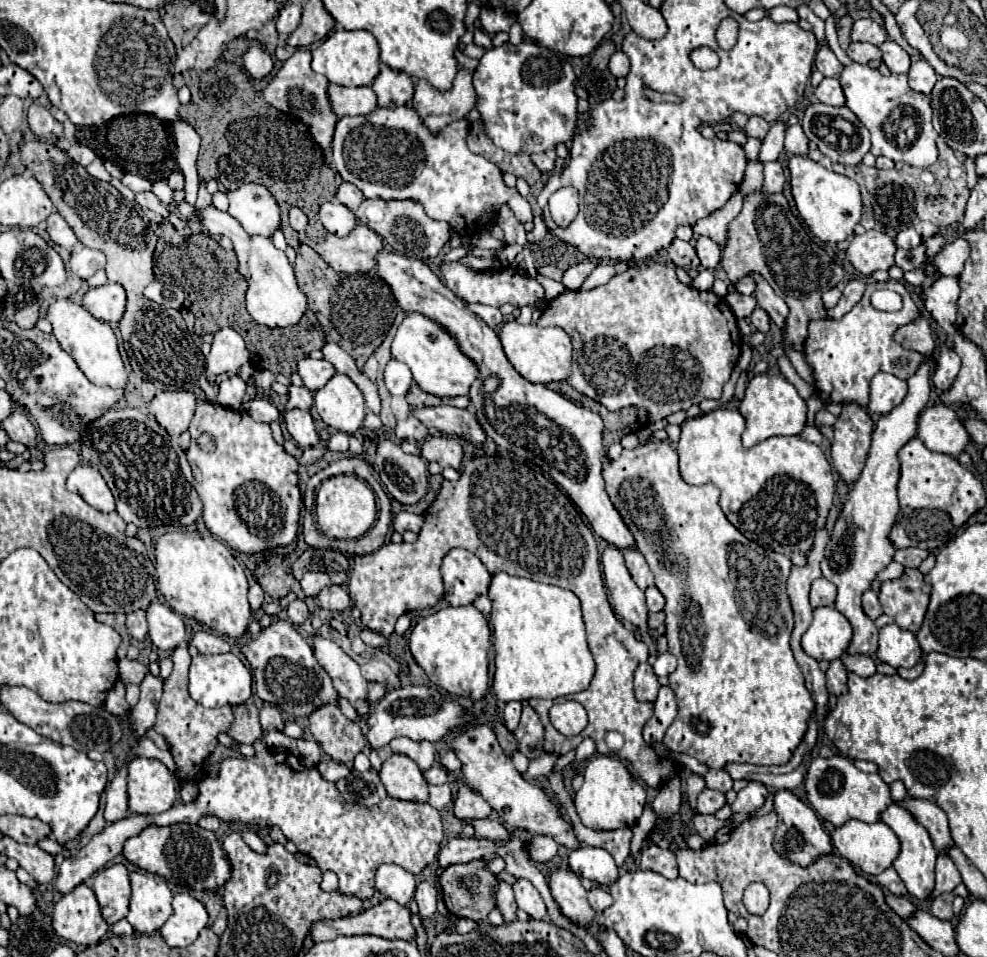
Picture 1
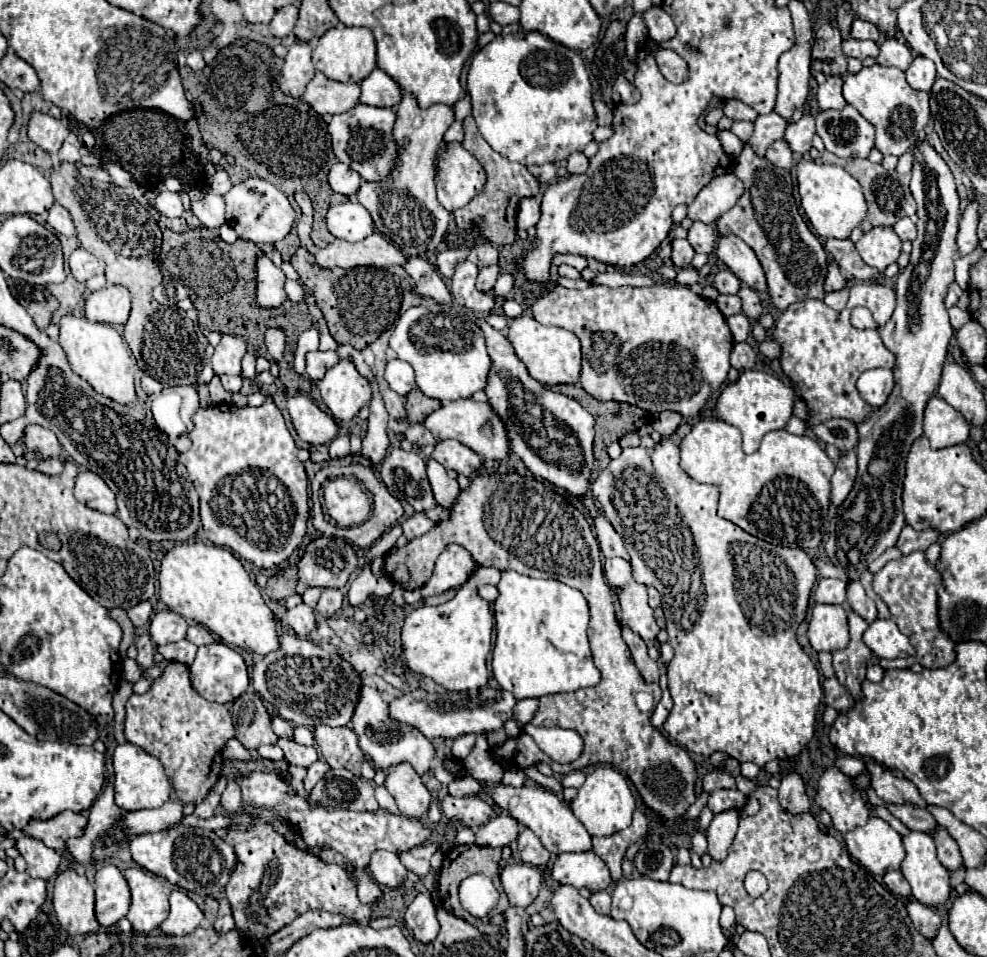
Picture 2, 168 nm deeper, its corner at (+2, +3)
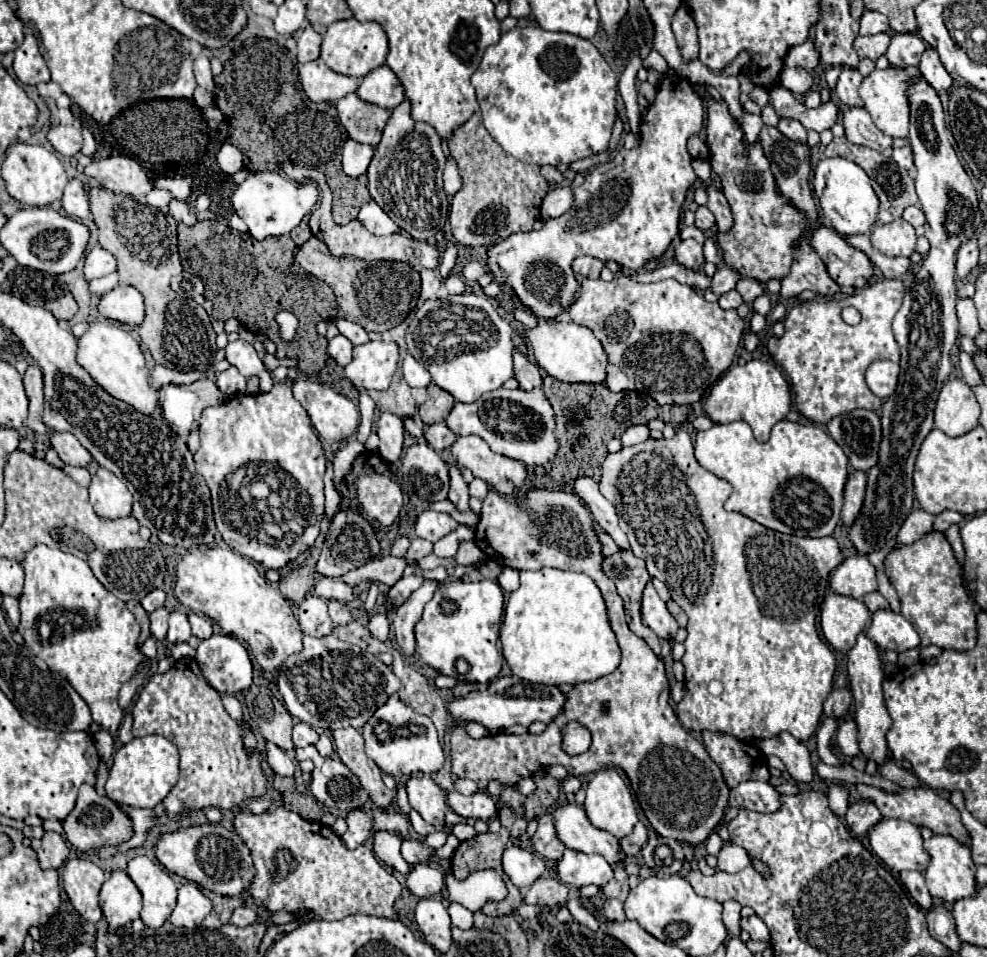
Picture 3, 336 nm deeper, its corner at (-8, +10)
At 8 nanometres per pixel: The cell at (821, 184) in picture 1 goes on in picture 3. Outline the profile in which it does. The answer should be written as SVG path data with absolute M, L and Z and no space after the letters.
M821 159L813 175L813 191L819 199L823 219L841 235L851 237L859 233L869 233L879 211L879 199L871 187L867 173L849 159Z

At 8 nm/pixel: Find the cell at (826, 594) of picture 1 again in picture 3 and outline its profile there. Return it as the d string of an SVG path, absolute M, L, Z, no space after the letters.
M865 555L847 557L829 577L831 591L855 599L877 591L877 569Z

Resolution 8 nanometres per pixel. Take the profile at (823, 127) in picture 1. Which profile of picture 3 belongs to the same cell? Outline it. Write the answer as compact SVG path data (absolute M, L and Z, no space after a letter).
M863 107L845 109L841 121L843 121L843 127L845 127L845 137L851 143L871 147L871 149L875 149L879 153L883 153L885 149L893 147L893 139L887 137L885 133L881 133L875 127L871 115Z

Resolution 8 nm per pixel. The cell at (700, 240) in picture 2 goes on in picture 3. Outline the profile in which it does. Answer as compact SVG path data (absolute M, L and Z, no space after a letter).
M699 207L695 211L695 227L699 227L701 231L709 231L715 225L715 217L707 207Z

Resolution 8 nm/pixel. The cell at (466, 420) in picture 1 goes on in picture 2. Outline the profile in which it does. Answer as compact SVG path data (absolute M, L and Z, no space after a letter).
M455 400L455 402L445 402L439 410L429 414L423 422L427 430L439 438L455 438L461 444L469 446L473 452L477 452L481 458L491 458L491 460L503 460L509 454L509 442L505 436L505 426L503 422L495 416L491 406L487 402L475 402L475 400Z

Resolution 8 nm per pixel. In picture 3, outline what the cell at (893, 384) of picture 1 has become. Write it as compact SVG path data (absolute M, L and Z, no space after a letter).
M873 361L865 371L865 381L877 397L887 399L897 387L897 375L899 375L897 363L893 363L893 361Z

